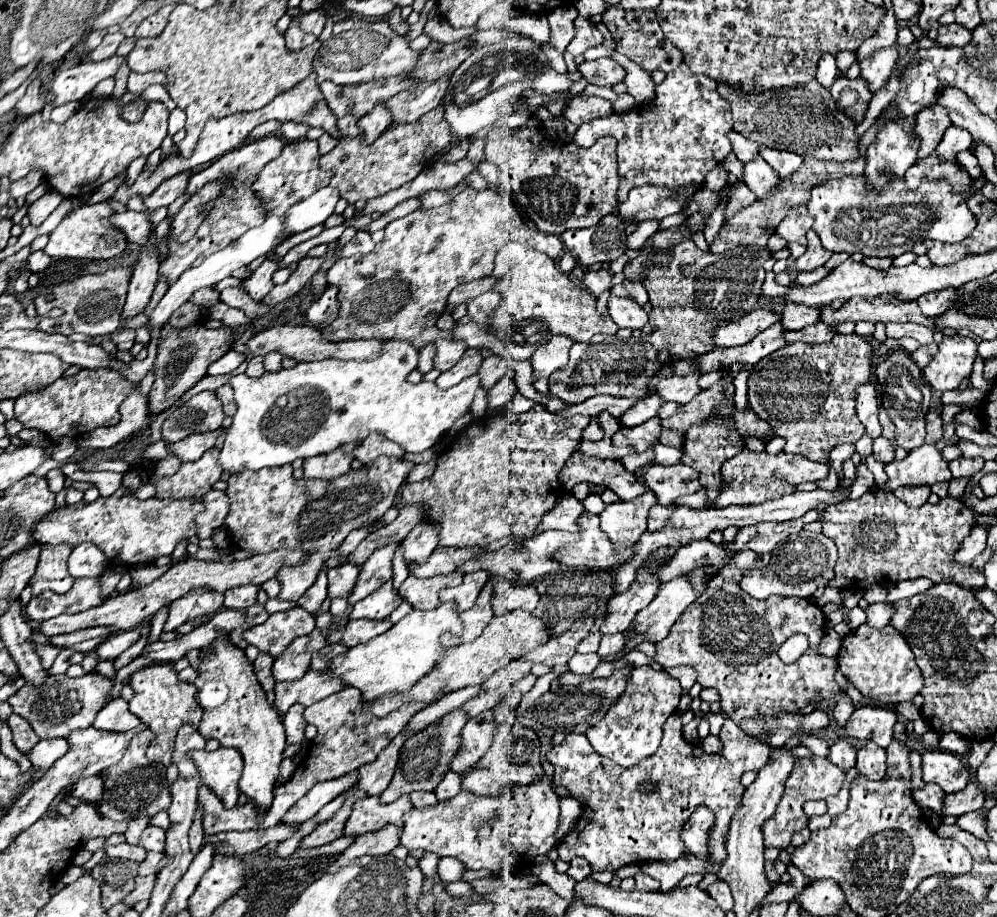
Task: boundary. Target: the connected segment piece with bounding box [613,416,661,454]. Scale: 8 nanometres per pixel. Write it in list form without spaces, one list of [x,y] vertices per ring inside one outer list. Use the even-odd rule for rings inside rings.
[[[655,416],[649,422],[643,422],[639,426],[633,426],[629,430],[617,430],[613,434],[613,446],[629,446],[637,454],[645,452],[649,446],[657,444],[661,432],[661,420]]]

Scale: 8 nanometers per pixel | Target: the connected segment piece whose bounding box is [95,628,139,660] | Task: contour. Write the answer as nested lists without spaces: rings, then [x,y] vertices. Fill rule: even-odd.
[[[123,630],[119,634],[109,636],[105,642],[101,642],[95,650],[99,660],[115,660],[121,652],[125,652],[131,644],[135,644],[139,640],[139,630]]]

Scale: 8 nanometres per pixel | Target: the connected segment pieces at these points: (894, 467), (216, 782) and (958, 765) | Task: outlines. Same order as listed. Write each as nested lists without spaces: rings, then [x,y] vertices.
[[[925,444],[913,452],[909,452],[903,460],[893,460],[885,466],[889,482],[883,490],[891,492],[901,486],[921,486],[921,484],[935,484],[943,480],[951,480],[949,462],[943,460],[941,450],[933,444]]]
[[[219,748],[215,752],[195,750],[191,758],[201,772],[201,782],[223,802],[225,808],[233,808],[239,798],[239,778],[243,770],[241,754],[231,748]]]
[[[933,750],[923,754],[923,782],[939,784],[945,794],[963,790],[969,782],[969,770],[965,768],[961,756]]]

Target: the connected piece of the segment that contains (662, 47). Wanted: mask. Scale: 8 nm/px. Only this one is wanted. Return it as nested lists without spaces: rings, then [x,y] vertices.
[[[613,6],[613,10],[607,10],[603,14],[603,22],[605,26],[611,30],[615,42],[617,42],[617,52],[625,54],[627,58],[631,58],[633,62],[637,62],[639,66],[643,66],[645,70],[653,72],[657,68],[671,72],[675,70],[683,58],[681,58],[681,50],[677,50],[663,34],[659,22],[657,22],[657,14],[655,10],[623,10],[621,6]]]

